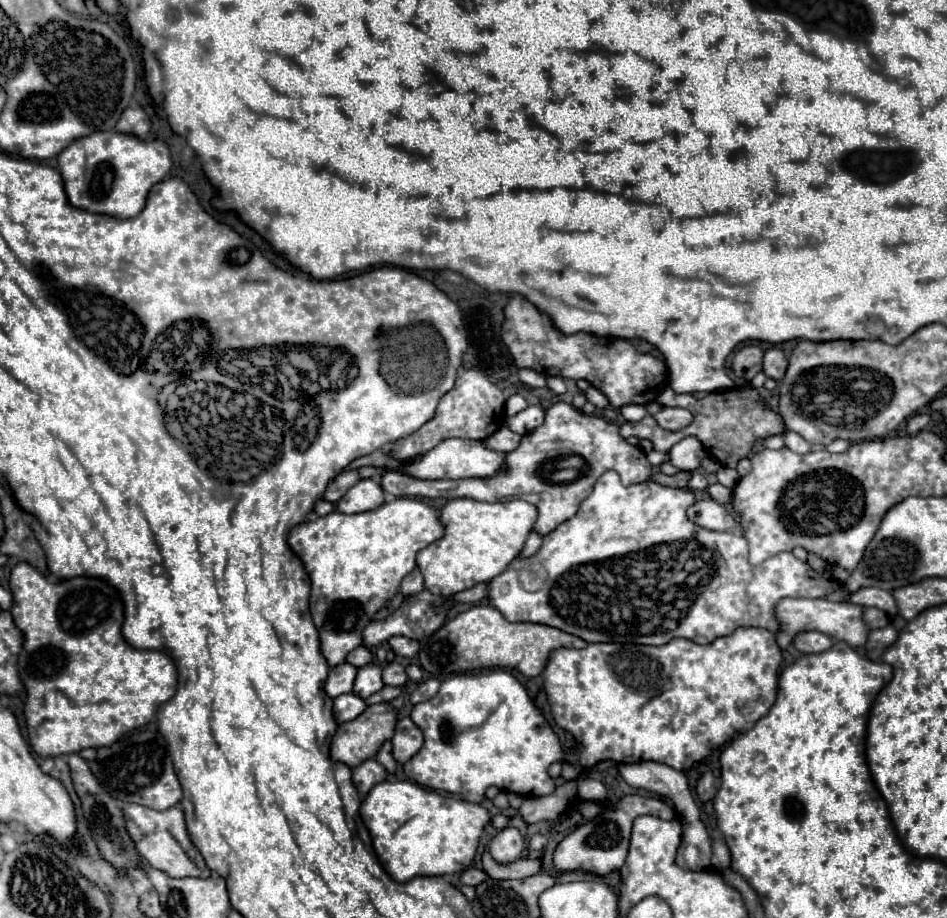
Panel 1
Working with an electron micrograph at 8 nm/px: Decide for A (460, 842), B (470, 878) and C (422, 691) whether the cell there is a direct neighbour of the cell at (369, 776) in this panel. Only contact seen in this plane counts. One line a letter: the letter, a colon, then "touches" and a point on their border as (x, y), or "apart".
A: touches (375, 786)
B: apart
C: apart

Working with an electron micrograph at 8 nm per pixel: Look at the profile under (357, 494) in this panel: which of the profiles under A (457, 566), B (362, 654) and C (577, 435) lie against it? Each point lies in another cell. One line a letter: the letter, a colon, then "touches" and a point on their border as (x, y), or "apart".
A: apart
B: apart
C: touches (382, 489)

